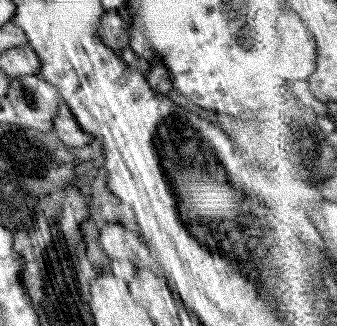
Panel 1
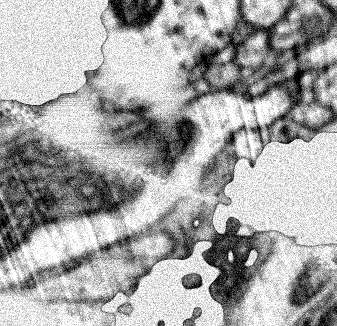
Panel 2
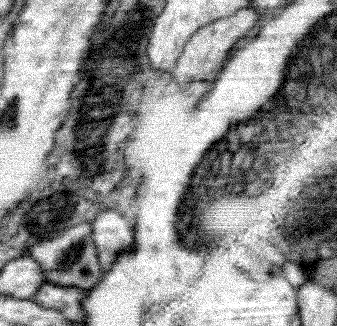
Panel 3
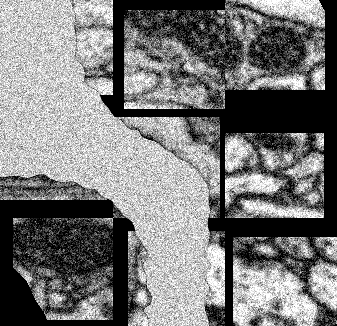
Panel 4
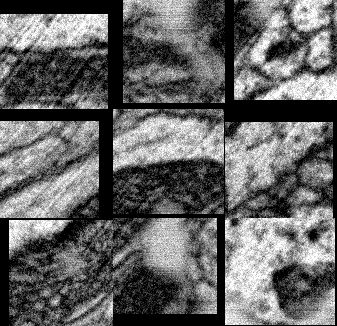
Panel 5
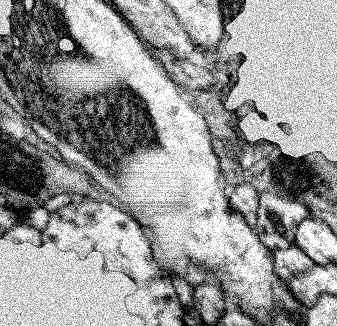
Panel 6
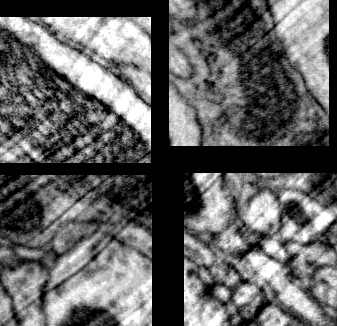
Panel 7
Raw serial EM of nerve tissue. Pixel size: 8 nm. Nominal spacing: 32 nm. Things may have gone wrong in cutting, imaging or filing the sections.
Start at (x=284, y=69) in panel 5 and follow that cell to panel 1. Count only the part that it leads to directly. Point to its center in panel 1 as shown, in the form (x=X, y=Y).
(x=31, y=100)

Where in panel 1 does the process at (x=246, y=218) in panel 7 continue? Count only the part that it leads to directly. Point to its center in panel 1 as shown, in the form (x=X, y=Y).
(x=66, y=129)

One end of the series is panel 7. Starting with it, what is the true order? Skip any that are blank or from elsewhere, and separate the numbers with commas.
7, 4, 2, 3, 6, 5, 1

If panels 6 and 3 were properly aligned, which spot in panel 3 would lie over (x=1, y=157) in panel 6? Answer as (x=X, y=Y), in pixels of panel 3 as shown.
(x=316, y=201)

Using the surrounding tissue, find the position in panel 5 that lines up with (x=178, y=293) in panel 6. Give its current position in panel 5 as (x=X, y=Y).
(x=302, y=202)

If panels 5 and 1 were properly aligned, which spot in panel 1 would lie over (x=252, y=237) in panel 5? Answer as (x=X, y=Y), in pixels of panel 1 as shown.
(x=211, y=79)

